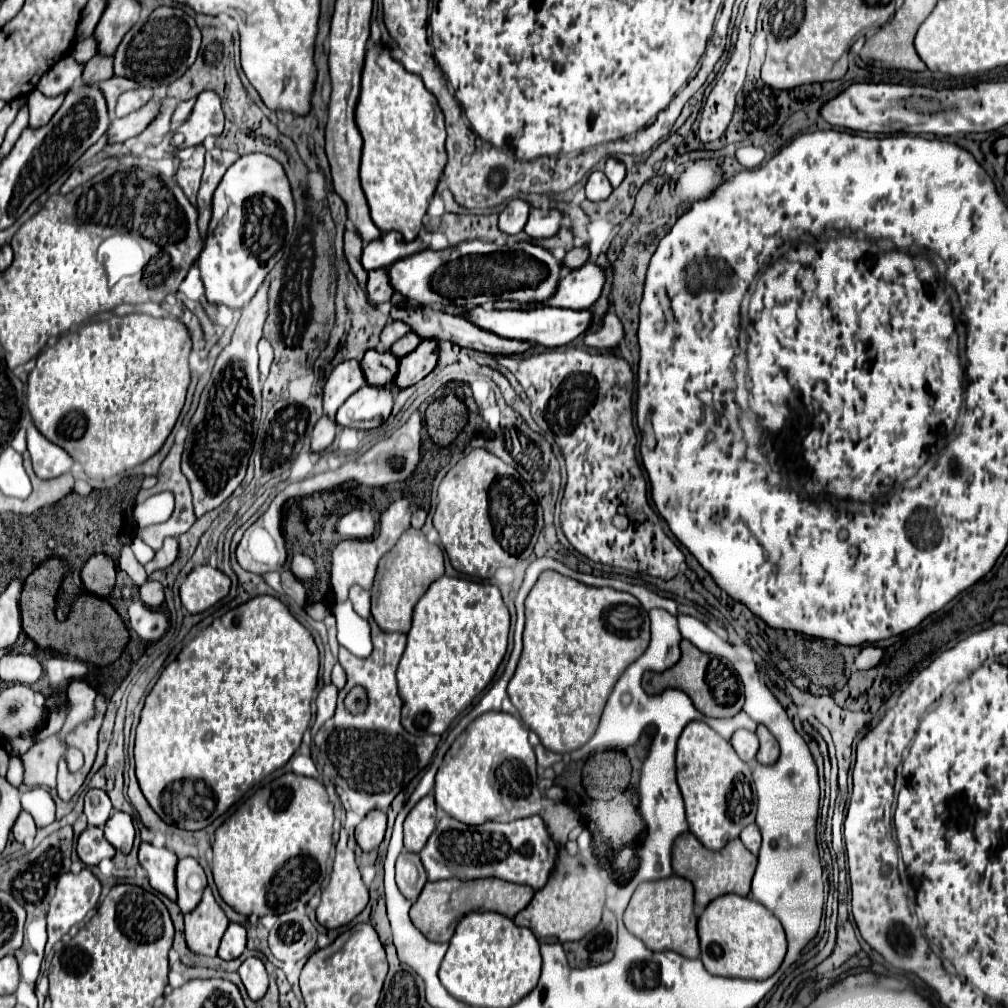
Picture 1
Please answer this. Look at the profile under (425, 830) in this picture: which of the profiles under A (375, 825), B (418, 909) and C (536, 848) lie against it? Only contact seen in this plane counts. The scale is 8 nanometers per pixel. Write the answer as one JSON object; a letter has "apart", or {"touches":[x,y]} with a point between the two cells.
{"A":"apart","B":"apart","C":{"touches":[428,837]}}

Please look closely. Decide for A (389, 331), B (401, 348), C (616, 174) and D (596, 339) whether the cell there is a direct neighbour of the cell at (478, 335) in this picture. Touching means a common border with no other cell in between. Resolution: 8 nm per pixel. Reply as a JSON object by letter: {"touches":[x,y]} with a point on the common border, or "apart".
{"A":{"touches":[403,321]},"B":{"touches":[418,333]},"C":"apart","D":"apart"}

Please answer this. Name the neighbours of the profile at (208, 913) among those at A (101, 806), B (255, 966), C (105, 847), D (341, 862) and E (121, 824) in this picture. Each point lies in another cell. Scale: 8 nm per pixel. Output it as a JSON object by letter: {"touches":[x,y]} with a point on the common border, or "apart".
{"A":"apart","B":"apart","C":"apart","D":"apart","E":"apart"}

